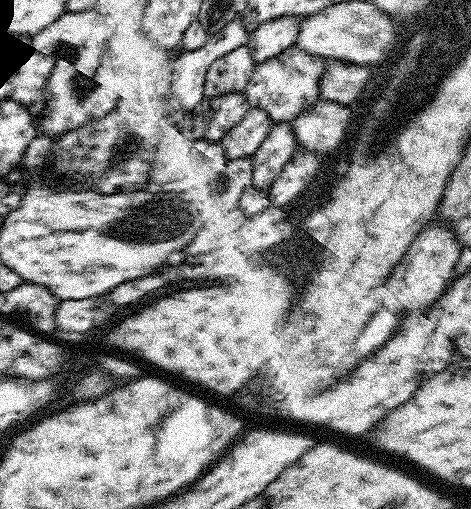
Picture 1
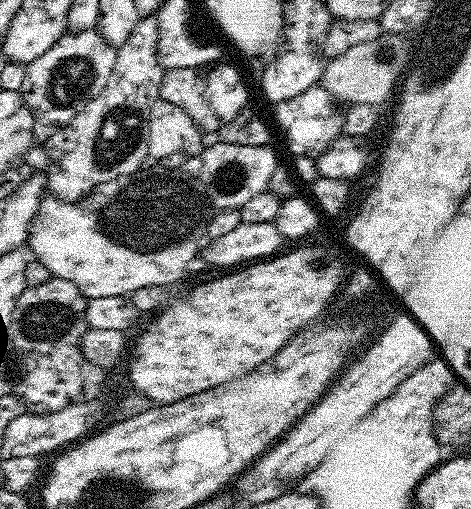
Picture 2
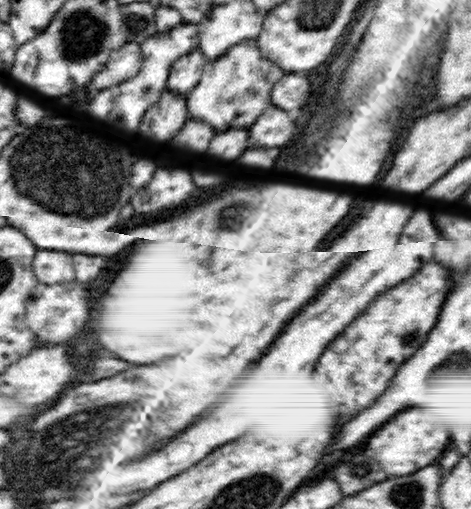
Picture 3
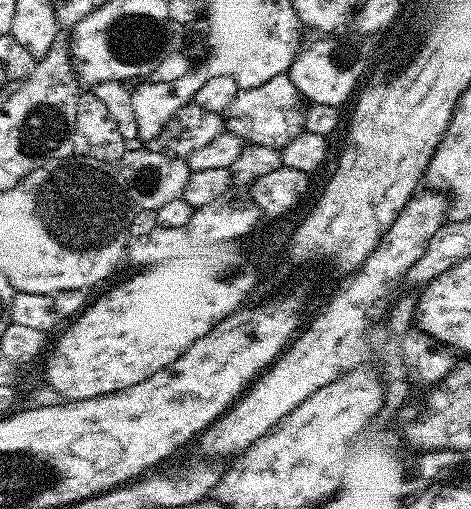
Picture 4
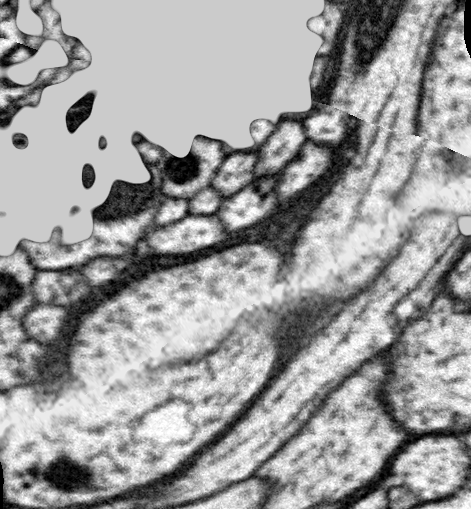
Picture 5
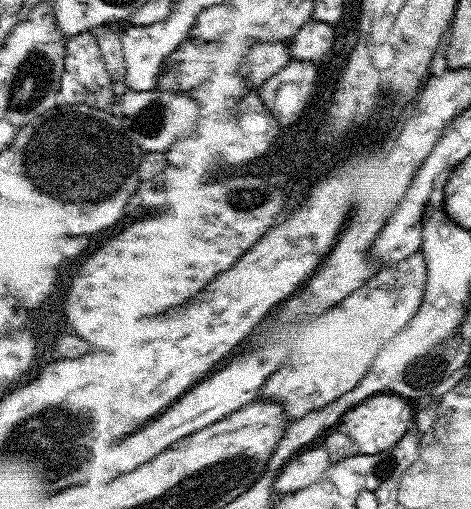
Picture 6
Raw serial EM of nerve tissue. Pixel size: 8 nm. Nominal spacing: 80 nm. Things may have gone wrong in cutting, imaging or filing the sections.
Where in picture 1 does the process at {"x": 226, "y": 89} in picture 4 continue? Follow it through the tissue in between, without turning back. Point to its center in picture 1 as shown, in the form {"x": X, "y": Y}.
{"x": 232, "y": 73}

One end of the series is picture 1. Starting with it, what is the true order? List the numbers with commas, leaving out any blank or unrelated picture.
1, 5, 2, 4, 6, 3

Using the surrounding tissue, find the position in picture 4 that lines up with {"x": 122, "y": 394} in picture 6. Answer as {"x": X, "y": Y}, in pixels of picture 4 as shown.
{"x": 95, "y": 458}

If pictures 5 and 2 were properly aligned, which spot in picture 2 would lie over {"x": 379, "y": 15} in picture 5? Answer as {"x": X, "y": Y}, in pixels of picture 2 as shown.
{"x": 445, "y": 59}

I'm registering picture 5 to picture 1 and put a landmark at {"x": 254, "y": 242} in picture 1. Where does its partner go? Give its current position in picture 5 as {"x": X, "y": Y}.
{"x": 228, "y": 226}

